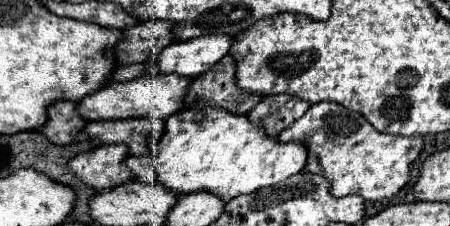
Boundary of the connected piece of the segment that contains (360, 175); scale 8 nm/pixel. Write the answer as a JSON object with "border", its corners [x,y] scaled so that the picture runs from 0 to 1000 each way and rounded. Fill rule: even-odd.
{"border":[[[716,447],[693,465],[680,509],[636,562],[618,624],[671,624],[684,659],[684,712],[676,757],[716,774],[733,801],[733,854],[742,872],[800,863],[813,889],[849,889],[880,863],[911,783],[911,721],[933,686],[938,606],[880,606],[831,580],[804,509],[764,491],[760,465]]]}

